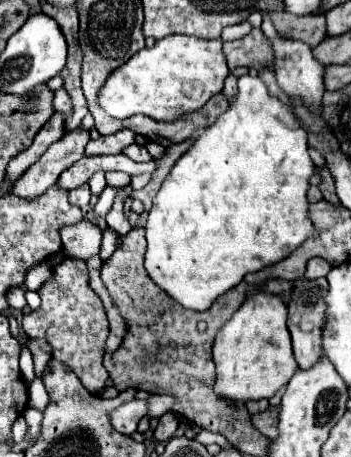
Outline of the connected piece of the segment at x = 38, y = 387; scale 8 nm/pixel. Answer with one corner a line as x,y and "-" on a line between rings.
35,377
35,380
29,385
28,392
28,406
35,406
38,410
43,411
49,403
49,395
42,379

